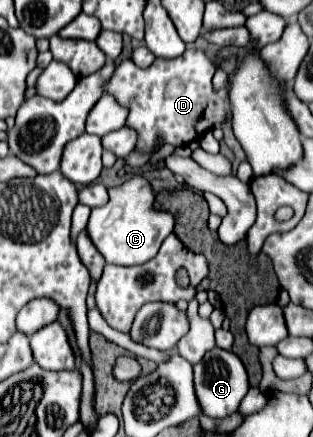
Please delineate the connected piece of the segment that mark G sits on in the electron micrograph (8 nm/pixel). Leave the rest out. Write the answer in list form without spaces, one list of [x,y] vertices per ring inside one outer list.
[[[213,348],[201,362],[197,362],[193,366],[195,372],[195,392],[201,404],[203,414],[211,416],[211,418],[223,418],[233,414],[243,396],[249,392],[249,376],[247,370],[243,366],[243,362],[239,360],[239,356],[235,356],[229,350],[221,350],[221,348]]]

